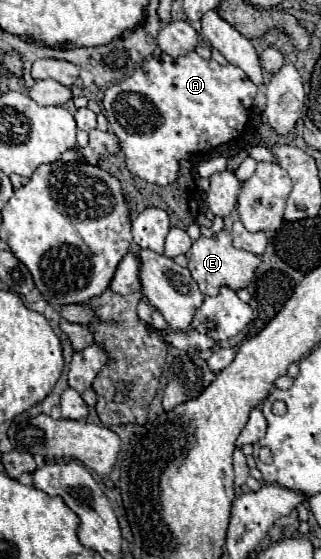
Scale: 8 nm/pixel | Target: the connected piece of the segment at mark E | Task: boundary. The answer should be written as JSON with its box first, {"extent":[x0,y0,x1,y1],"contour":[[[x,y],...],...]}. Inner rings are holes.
{"extent":[186,230,262,296],"contour":[[[220,230],[218,236],[200,236],[188,250],[186,258],[188,258],[188,270],[192,272],[194,282],[200,286],[200,290],[206,296],[216,296],[222,286],[228,286],[234,292],[246,288],[252,282],[254,272],[262,262],[260,256],[234,248],[232,236],[226,230]]]}

